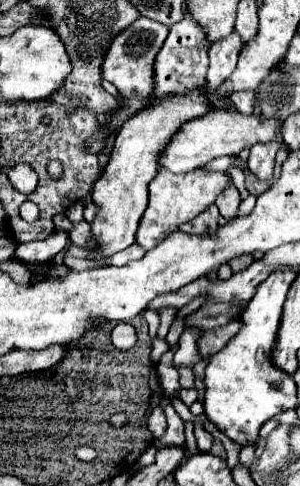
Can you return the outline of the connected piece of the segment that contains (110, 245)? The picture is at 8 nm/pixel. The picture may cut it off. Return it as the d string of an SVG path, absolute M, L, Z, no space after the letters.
M204 83L188 93L176 93L172 97L154 101L152 105L136 111L122 125L110 155L110 163L100 175L100 181L96 181L96 187L92 187L92 201L100 209L100 213L92 221L92 235L98 241L98 247L102 249L104 257L122 251L134 243L138 221L148 201L148 185L160 171L160 159L164 149L168 147L172 137L180 131L184 123L202 117L212 109L214 109L214 101Z

